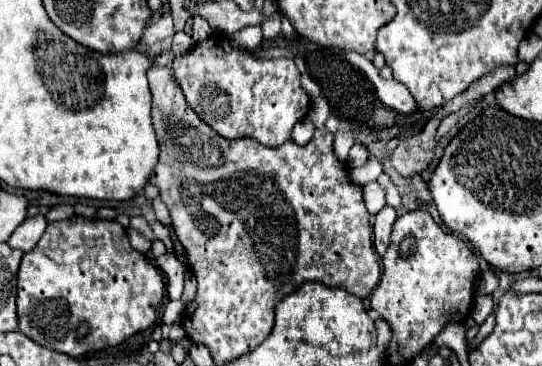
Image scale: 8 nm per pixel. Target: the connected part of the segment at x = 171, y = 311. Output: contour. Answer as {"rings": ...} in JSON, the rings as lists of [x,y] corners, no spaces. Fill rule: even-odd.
{"rings":[[[169,301],[164,305],[164,313],[162,313],[162,323],[172,325],[180,321],[184,316],[185,305],[180,301]]]}

